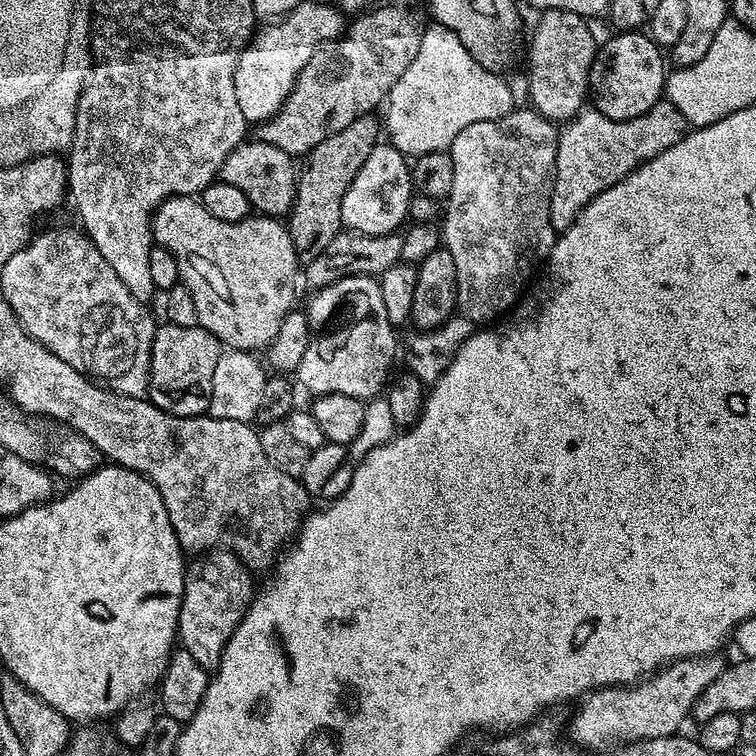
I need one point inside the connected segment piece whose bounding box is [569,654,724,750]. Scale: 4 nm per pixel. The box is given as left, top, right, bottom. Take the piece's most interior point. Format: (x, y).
(654, 707)

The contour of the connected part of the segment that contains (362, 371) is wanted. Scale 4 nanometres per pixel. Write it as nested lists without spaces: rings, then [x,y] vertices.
[[[347,276],[325,288],[315,289],[308,300],[306,312],[309,317],[315,316],[344,316],[329,332],[321,336],[313,335],[306,346],[306,354],[302,354],[302,362],[296,368],[295,379],[306,391],[312,392],[313,397],[326,394],[350,394],[365,402],[379,397],[389,383],[388,371],[392,368],[392,359],[396,356],[397,329],[386,318],[386,305],[382,302],[382,290],[379,279],[371,276]]]

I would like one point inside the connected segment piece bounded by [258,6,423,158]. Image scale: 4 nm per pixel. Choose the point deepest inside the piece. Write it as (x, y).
(346, 78)

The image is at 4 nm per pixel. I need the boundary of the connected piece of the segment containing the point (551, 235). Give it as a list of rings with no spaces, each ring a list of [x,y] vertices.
[[[517,107],[506,118],[498,118],[490,122],[474,122],[474,126],[466,126],[458,138],[454,138],[451,146],[452,161],[454,162],[454,186],[446,198],[446,207],[442,212],[442,244],[450,250],[454,257],[454,270],[458,270],[456,279],[456,306],[459,315],[472,320],[473,325],[484,326],[489,322],[496,322],[505,314],[511,313],[517,307],[520,291],[524,283],[532,276],[536,267],[547,261],[548,255],[556,244],[558,235],[556,228],[550,222],[550,198],[552,197],[552,177],[556,175],[556,155],[558,154],[558,142],[560,141],[560,128],[553,121],[540,116],[531,107]]]

